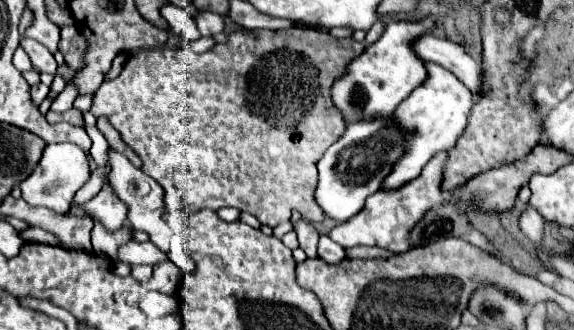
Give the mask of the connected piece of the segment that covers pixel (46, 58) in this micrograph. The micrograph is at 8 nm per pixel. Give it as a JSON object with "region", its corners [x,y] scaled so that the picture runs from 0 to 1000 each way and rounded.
{"region":[[[40,115],[40,121],[37,121],[37,145],[51,164],[54,188],[57,188],[71,218],[96,224],[96,212],[99,212],[99,188],[96,188],[92,164],[89,164],[82,145],[75,145],[68,127],[51,121],[51,115]]]}

